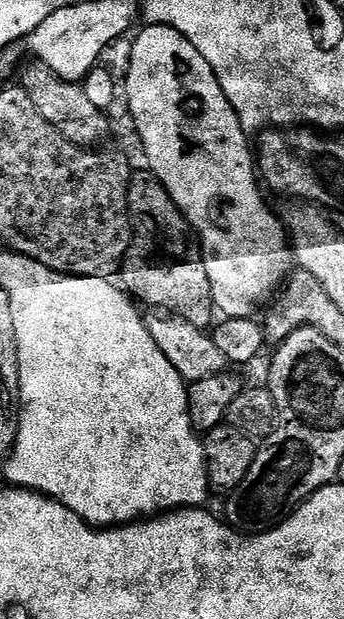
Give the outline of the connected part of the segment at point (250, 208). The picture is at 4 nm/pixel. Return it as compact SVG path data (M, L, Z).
M145 25L142 30L131 41L129 71L123 77L123 93L143 141L143 156L149 160L148 168L161 180L201 242L201 256L205 258L207 279L211 279L216 312L222 318L253 317L264 301L274 300L294 268L295 258L286 226L282 218L280 221L265 206L259 173L255 168L255 153L251 145L249 149L250 138L227 95L223 95L223 87L219 87L211 63L195 51L193 44L178 29L169 25Z

